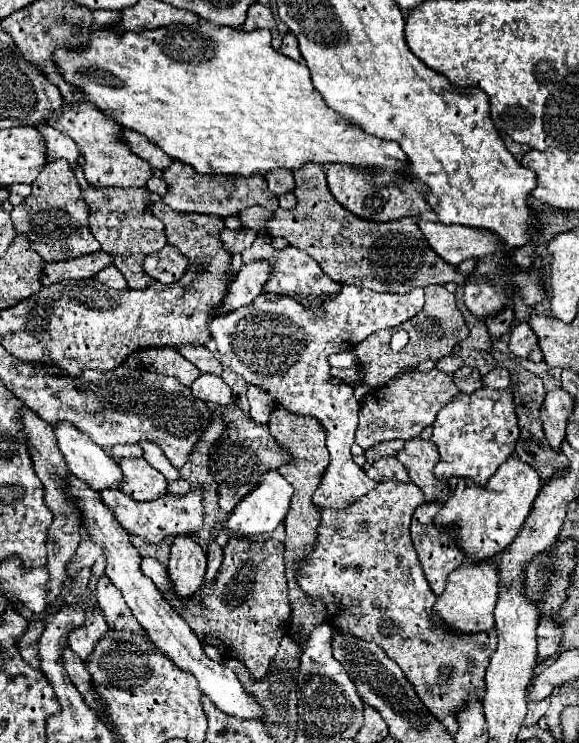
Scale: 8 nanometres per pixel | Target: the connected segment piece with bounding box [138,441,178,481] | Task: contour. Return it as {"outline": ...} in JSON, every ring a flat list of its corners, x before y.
{"outline":[[140,441,138,443,142,449,144,449,144,459,154,465,158,471,162,471,166,475,166,479,170,481,176,481,178,479,178,471,174,469,174,465,166,459,166,455,162,453,162,449,154,443,146,443,146,441]]}

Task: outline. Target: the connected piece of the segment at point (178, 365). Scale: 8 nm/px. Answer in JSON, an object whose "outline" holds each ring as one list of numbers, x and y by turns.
{"outline":[[160,347,160,349,142,349,140,351,142,367,152,373,176,377,182,385,190,387,192,381,198,379,198,369,186,361,174,347]]}

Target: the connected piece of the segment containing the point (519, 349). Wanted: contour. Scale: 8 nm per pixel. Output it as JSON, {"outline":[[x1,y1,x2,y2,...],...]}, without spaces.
{"outline":[[520,323,518,327,512,329,508,347,510,347,510,351,512,351,516,357,530,359,530,361,534,361,534,363,544,361,542,349,540,349,540,345,538,345,538,337,536,337,536,333,532,331,532,327,530,327,528,323]]}

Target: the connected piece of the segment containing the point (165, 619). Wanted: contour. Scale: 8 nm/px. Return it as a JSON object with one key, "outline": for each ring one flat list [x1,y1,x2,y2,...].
{"outline":[[74,475,70,477,70,489,68,489,68,493,74,499,74,503,78,503,78,507,82,509,82,525,84,525,86,537,90,537,104,551,104,557,106,557,106,575,120,589,124,601,128,603,128,607,132,609,134,617,144,627,144,631,148,633,148,637,152,639,152,643,160,651,164,651,166,657,170,661,174,661,180,669,190,671,198,679,200,691,206,693,210,697,210,701,218,709,222,709,228,715,242,717,242,719,260,719,262,717,262,707,252,699,252,695,246,693,246,689,242,687,242,683,238,681,238,677,228,667,224,667,224,665,214,663,212,659,208,659,208,655,204,653,204,647,202,647,200,639,192,633,192,629,188,627,188,623,162,597,162,593,158,591,158,587,154,585,154,581,148,579,148,577,144,577,140,573,140,559,142,557,140,557,138,549,130,543,128,533,114,519,114,513,102,503,100,493,94,493,88,485,84,485,84,481,78,481]]}

